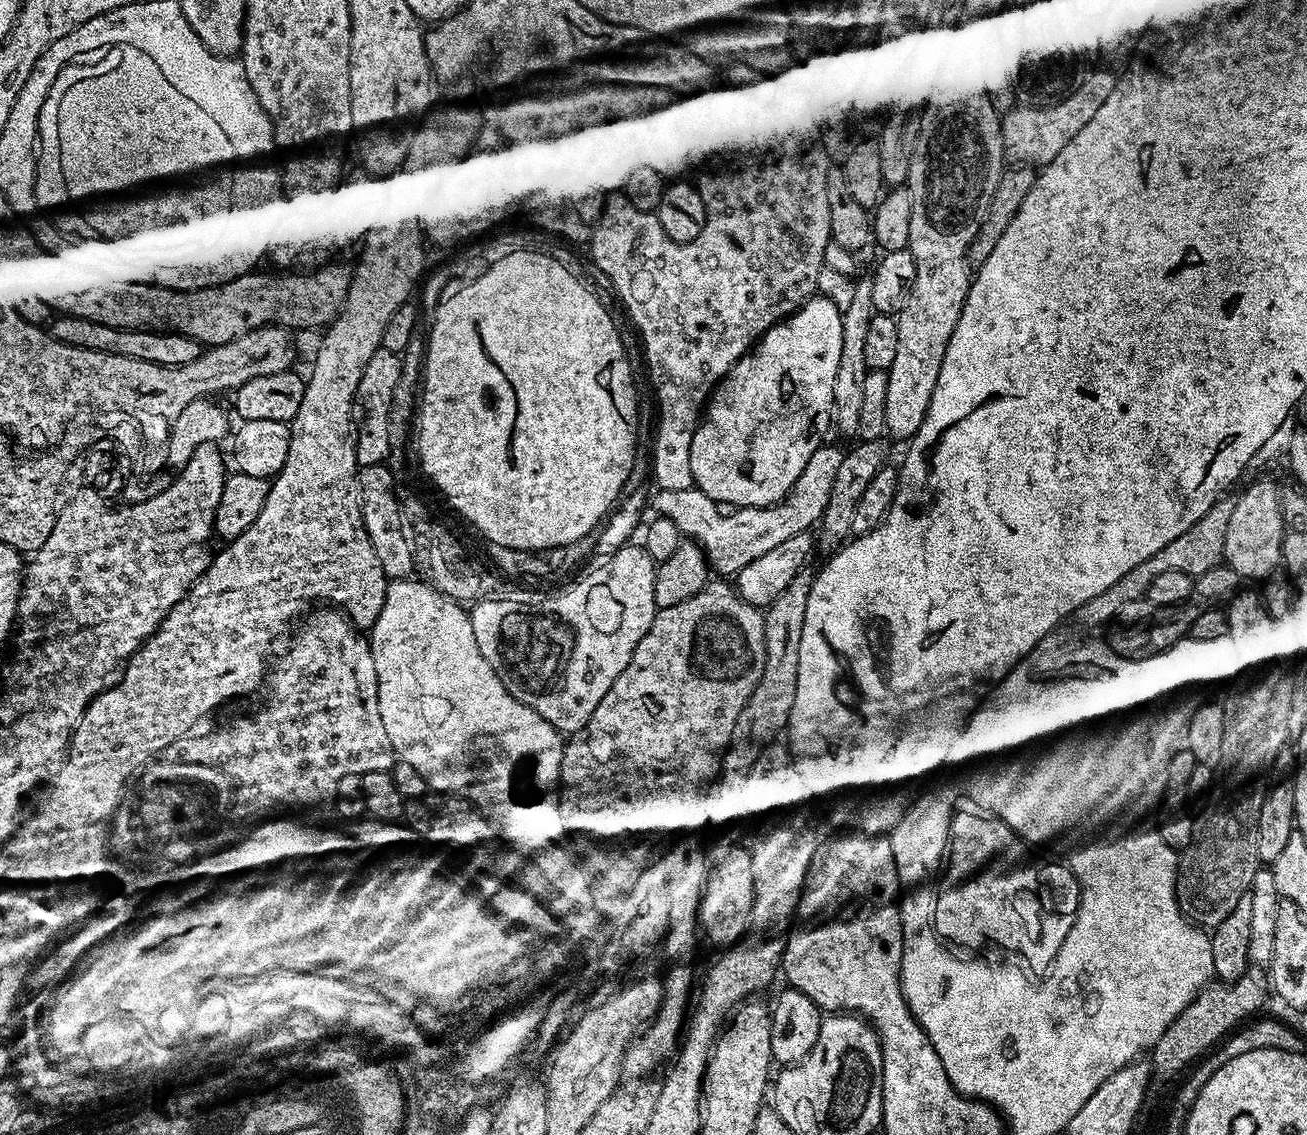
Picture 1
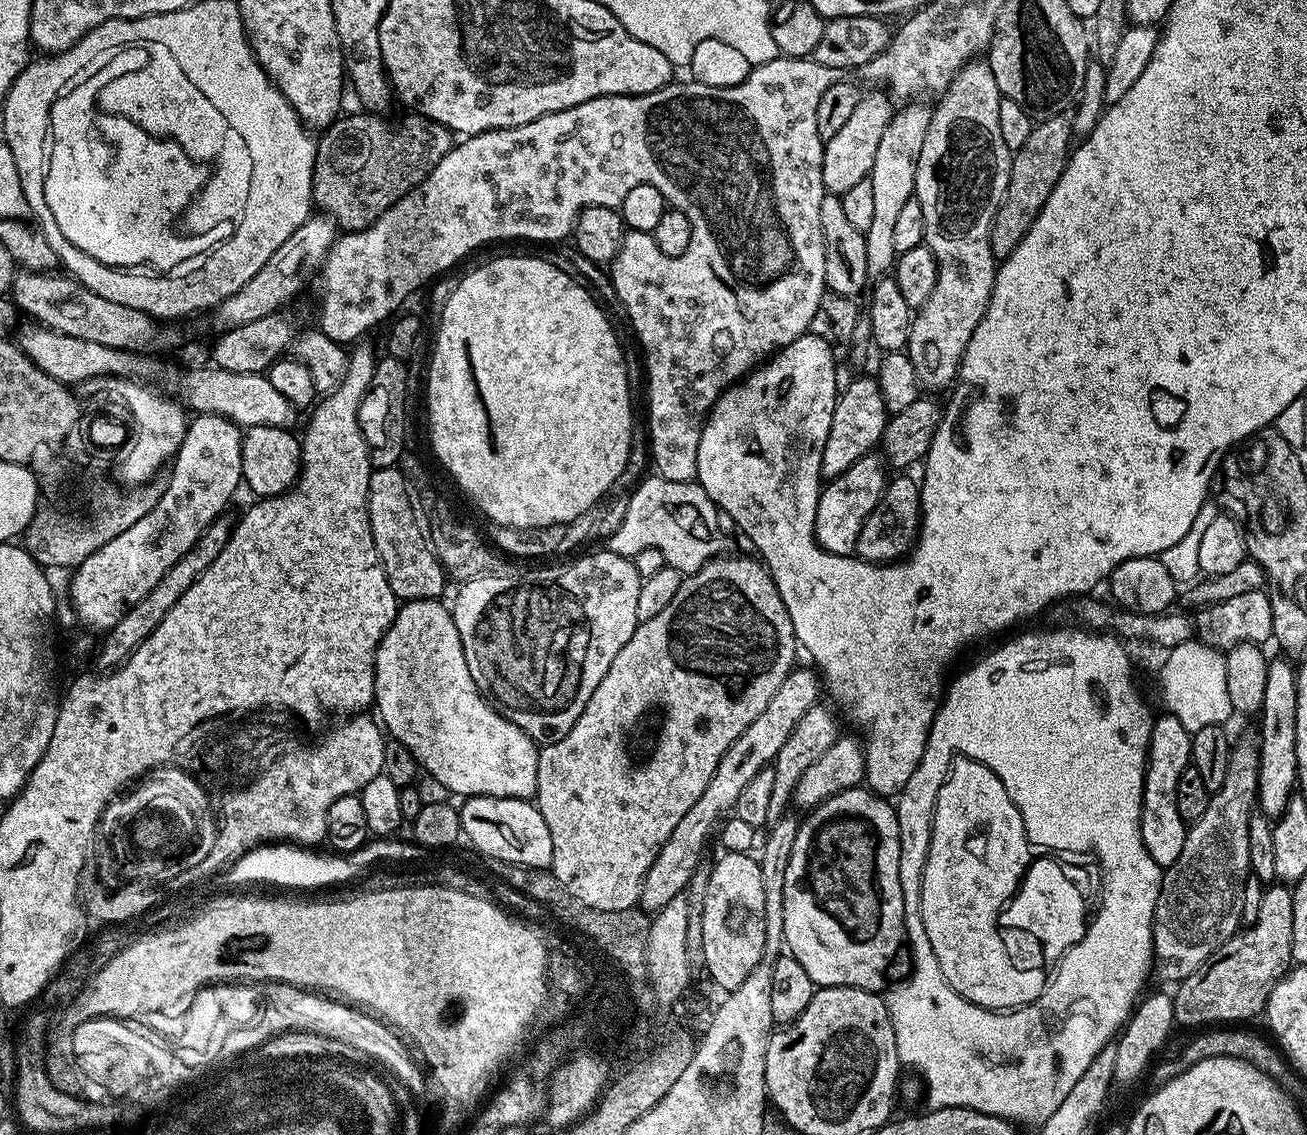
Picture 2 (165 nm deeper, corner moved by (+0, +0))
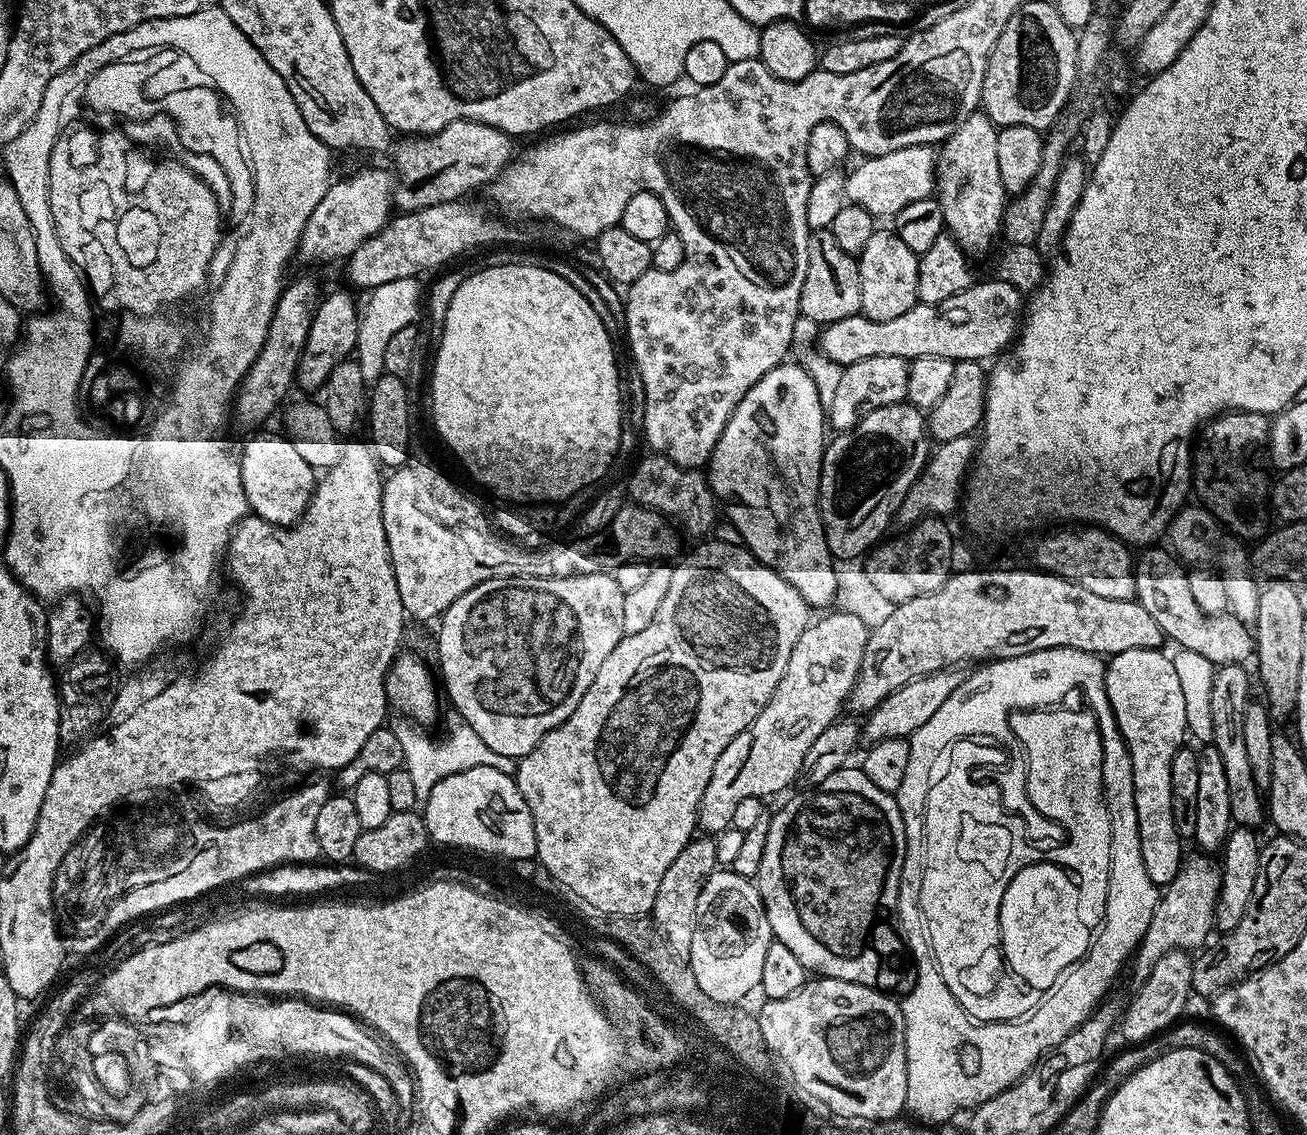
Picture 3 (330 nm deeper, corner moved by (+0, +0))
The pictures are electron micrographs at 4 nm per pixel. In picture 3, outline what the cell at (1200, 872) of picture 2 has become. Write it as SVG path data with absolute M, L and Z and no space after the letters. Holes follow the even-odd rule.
M1195 855L1189 860L1187 857L1181 863L1178 874L1160 893L1154 918L1150 918L1150 926L1146 926L1146 934L1130 964L1130 972L1132 968L1132 976L1136 982L1150 978L1150 970L1154 970L1158 958L1177 950L1193 950L1196 947L1199 949L1209 939L1207 936L1213 935L1216 903L1220 893L1220 865L1211 855Z

